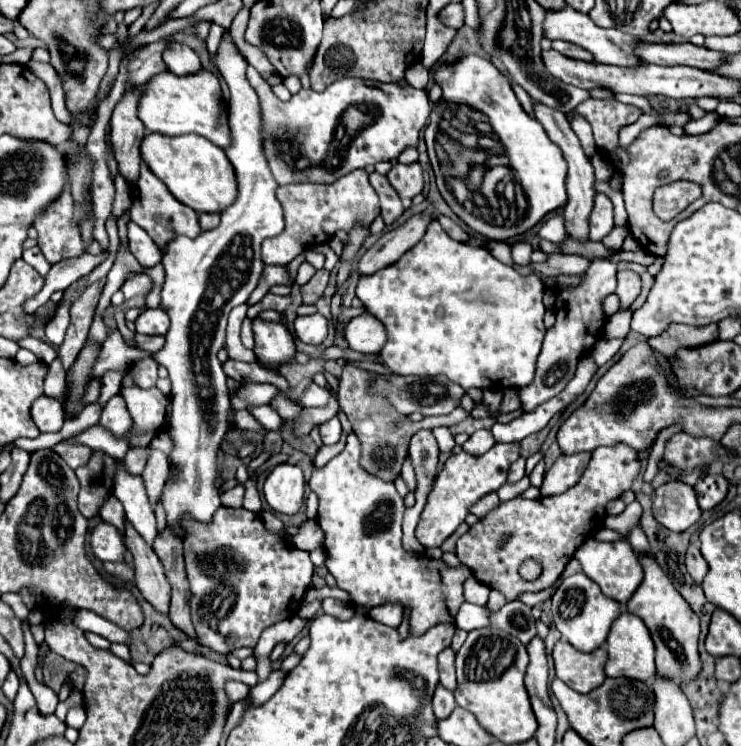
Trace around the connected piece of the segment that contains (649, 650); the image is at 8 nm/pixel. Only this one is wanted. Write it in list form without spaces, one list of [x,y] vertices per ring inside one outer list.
[[[624,611],[612,623],[612,629],[606,641],[606,649],[608,649],[608,663],[604,671],[608,677],[628,677],[628,679],[638,679],[638,681],[648,681],[656,675],[656,665],[654,665],[656,647],[650,639],[648,627],[636,615]]]

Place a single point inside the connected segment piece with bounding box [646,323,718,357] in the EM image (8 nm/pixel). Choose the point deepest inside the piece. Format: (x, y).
(676, 335)

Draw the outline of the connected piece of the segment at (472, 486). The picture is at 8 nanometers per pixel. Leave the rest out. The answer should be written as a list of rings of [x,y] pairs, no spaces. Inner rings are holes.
[[[518,441],[496,443],[484,455],[468,455],[468,453],[450,455],[432,485],[430,497],[426,501],[426,507],[416,527],[416,539],[424,547],[440,547],[456,531],[456,527],[466,519],[474,503],[478,503],[484,495],[498,491],[506,483],[506,473],[518,457],[520,457]]]

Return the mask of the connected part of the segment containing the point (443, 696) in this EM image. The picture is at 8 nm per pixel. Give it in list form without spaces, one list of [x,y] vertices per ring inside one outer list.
[[[440,683],[434,691],[434,697],[432,697],[432,707],[434,707],[434,715],[436,719],[444,719],[448,717],[454,707],[456,707],[456,701],[454,701],[454,693],[452,691],[446,691]]]

